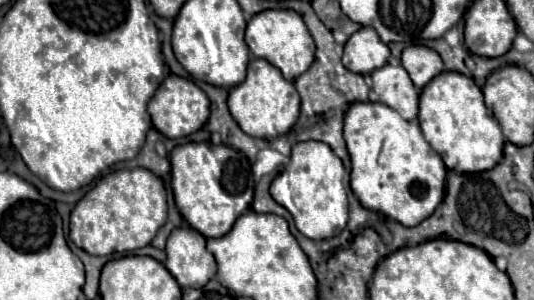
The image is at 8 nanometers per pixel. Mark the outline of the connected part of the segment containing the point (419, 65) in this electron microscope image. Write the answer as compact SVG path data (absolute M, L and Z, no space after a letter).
M411 45L403 49L401 63L417 89L423 89L435 75L443 71L443 61L439 53L425 45Z

